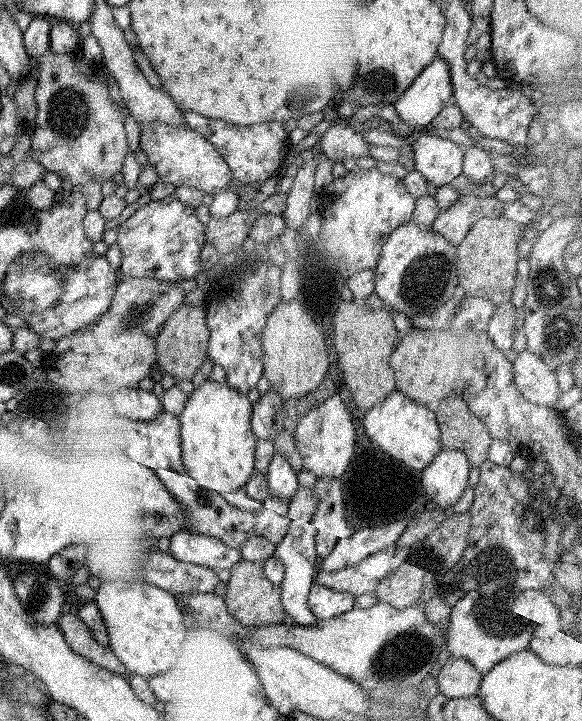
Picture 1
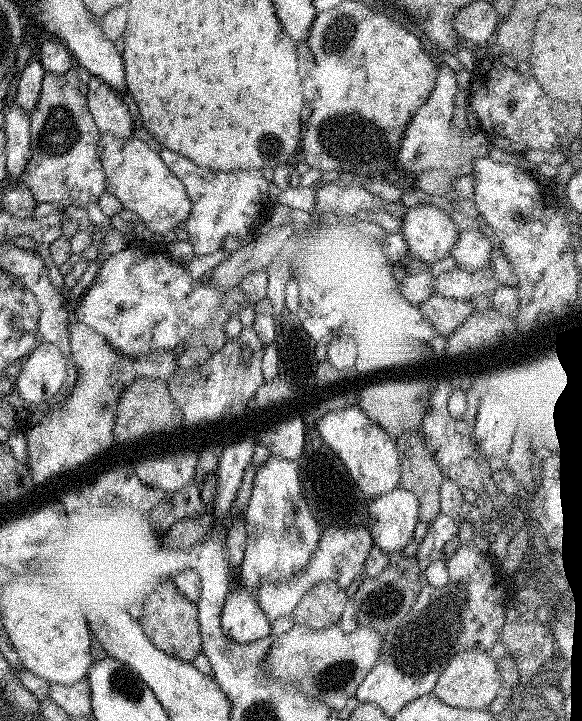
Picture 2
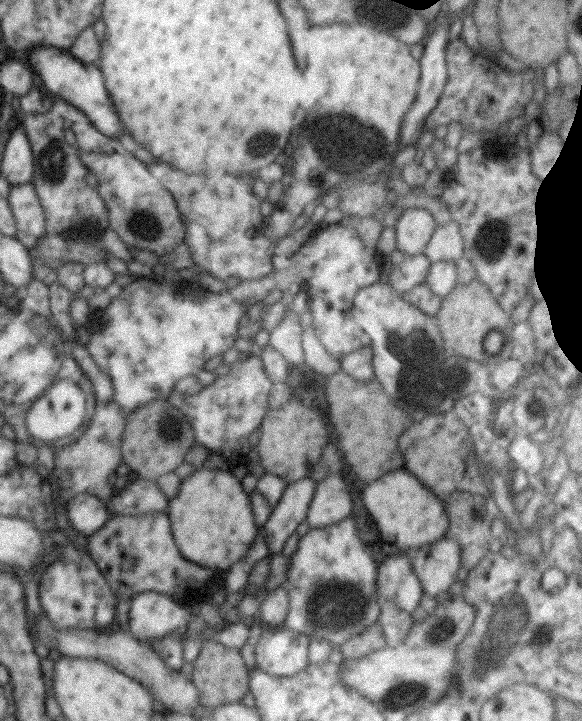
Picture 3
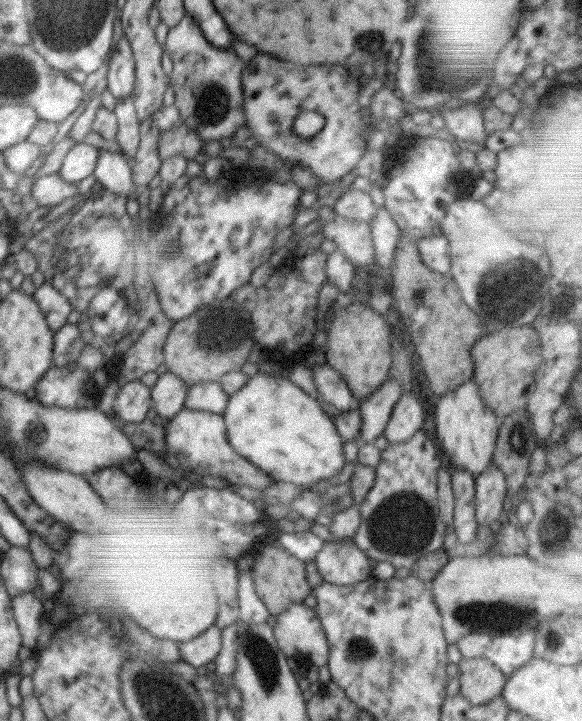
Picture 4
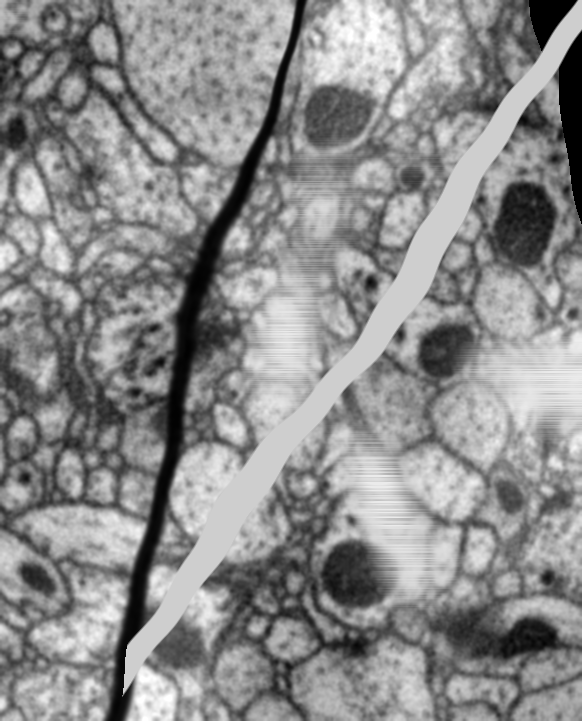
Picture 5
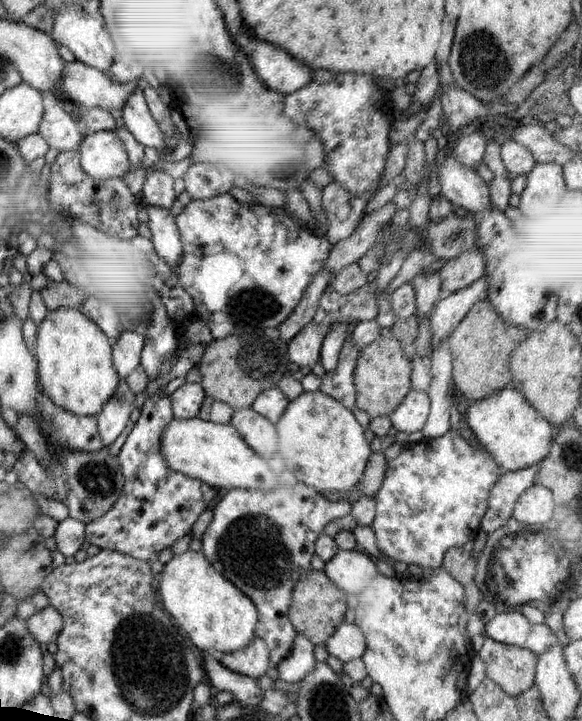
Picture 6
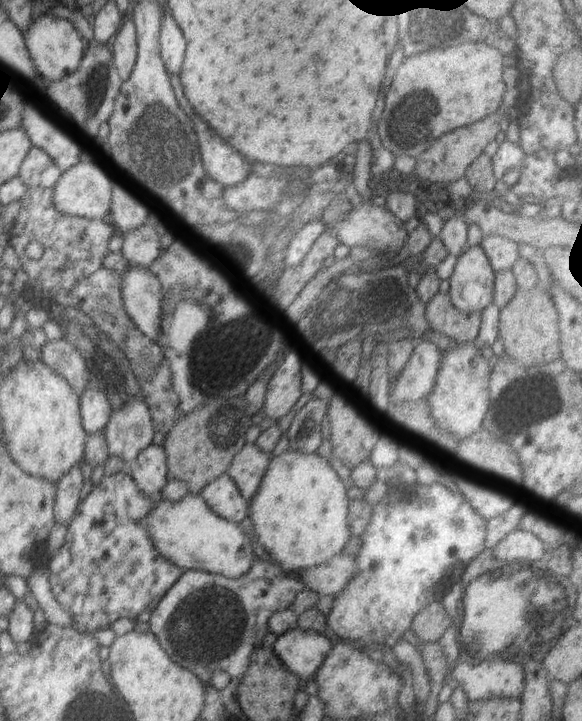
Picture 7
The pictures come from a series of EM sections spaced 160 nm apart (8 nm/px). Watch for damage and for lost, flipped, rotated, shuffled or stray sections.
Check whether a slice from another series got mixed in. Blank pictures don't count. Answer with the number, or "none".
none

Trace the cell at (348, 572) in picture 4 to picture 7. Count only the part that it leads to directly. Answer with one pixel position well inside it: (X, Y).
(301, 651)

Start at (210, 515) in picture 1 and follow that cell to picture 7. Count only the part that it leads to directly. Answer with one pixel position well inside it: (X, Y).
(221, 494)

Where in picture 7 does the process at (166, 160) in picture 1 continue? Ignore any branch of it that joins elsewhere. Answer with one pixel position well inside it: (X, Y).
(154, 147)

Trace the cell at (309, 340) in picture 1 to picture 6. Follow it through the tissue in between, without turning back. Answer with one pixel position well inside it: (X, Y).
(383, 377)

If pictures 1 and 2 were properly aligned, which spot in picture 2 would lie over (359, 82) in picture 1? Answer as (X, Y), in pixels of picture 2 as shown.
(327, 132)

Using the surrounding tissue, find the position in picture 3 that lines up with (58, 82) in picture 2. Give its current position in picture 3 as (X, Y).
(44, 131)

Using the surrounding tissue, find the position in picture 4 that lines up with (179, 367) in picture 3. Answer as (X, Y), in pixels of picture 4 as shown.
(233, 263)

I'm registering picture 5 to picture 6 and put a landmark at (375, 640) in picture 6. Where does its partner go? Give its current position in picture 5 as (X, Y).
(317, 717)

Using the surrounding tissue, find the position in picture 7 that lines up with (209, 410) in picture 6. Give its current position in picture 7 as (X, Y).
(167, 480)

